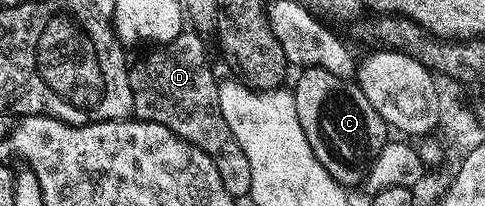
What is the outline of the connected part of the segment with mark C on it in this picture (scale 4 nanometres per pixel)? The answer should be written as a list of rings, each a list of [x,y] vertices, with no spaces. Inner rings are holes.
[[[320,67],[303,68],[292,84],[296,119],[304,127],[304,135],[320,163],[341,185],[361,186],[374,160],[388,140],[386,120],[379,115],[376,107],[368,103],[361,89],[353,80],[332,75]]]

